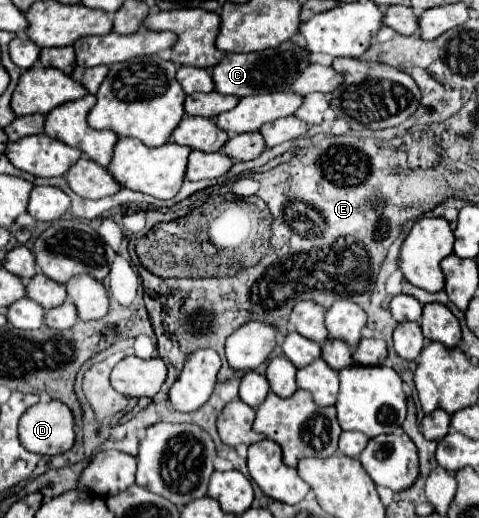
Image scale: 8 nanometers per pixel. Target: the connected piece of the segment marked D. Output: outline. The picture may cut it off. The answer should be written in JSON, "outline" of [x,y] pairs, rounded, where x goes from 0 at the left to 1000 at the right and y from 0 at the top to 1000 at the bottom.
{"outline":[[[123,772],[65,784],[40,811],[44,857],[73,873],[119,880],[157,857],[157,811],[140,780]]]}

